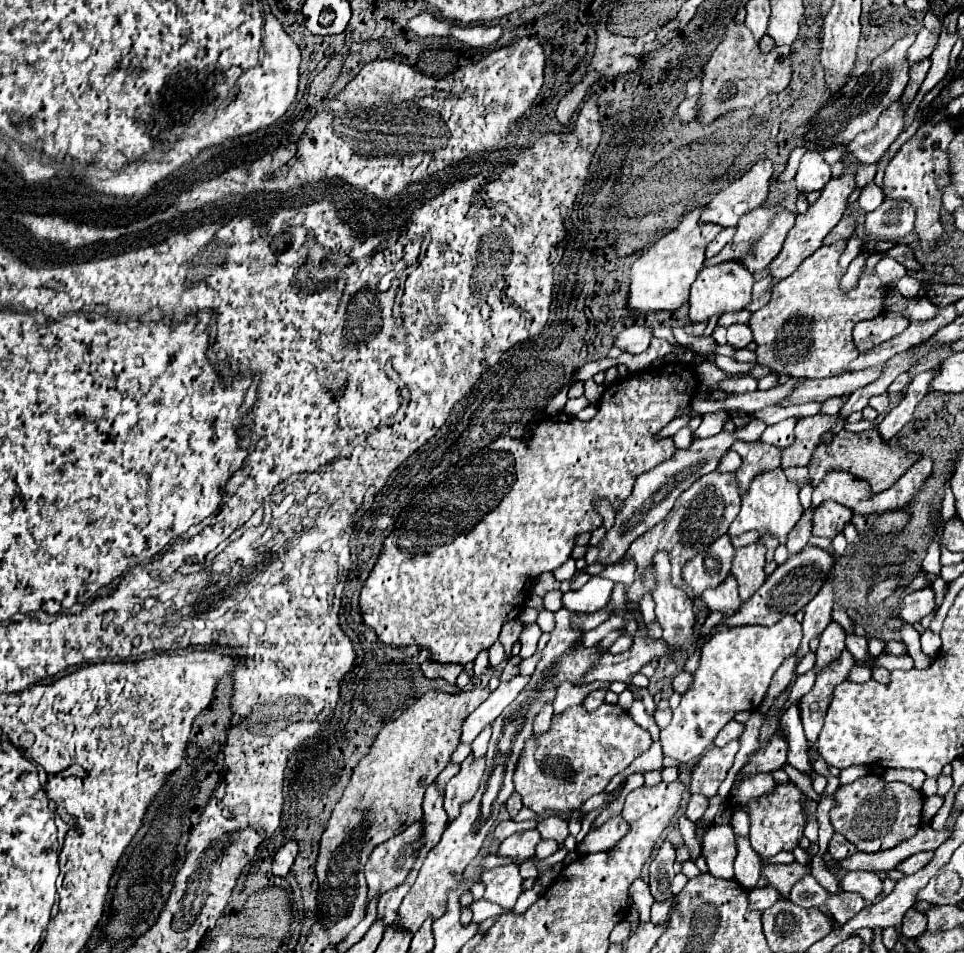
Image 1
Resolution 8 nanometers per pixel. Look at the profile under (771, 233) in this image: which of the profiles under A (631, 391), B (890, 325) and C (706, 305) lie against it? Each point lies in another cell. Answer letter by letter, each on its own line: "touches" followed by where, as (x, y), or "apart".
A: apart
B: apart
C: touches (736, 262)

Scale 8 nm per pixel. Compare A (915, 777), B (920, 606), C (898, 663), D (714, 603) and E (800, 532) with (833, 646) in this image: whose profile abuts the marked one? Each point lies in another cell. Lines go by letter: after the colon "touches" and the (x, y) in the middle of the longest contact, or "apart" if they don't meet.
A: apart
B: apart
C: apart
D: apart
E: apart

